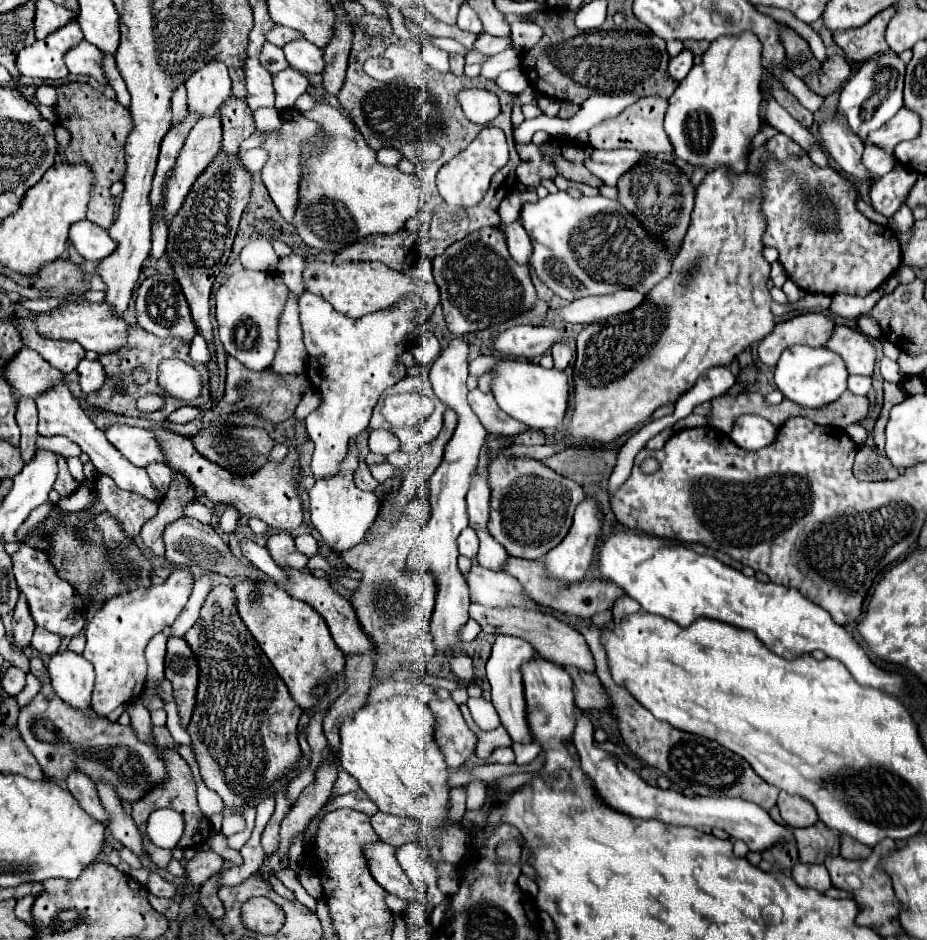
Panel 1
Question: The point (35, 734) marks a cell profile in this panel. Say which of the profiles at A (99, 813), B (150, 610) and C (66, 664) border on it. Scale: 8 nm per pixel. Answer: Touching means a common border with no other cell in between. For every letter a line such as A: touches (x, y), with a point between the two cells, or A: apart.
A: touches (79, 771)
B: touches (101, 715)
C: touches (61, 698)

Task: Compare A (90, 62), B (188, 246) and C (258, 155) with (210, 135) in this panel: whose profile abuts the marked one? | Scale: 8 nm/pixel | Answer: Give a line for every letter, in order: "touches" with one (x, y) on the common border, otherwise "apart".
A: apart
B: touches (193, 184)
C: apart

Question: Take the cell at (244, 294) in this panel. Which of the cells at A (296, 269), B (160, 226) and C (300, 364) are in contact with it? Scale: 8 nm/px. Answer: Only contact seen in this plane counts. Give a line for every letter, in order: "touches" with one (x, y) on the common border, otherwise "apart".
A: touches (284, 282)
B: apart
C: touches (277, 332)

